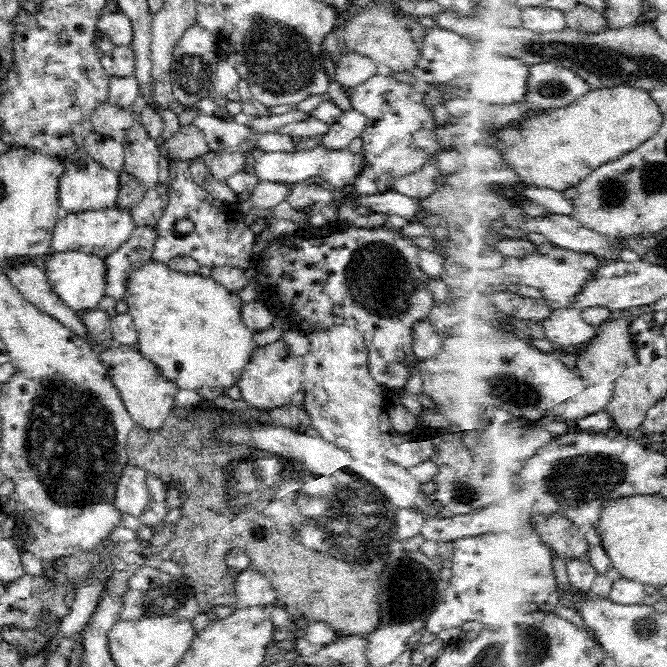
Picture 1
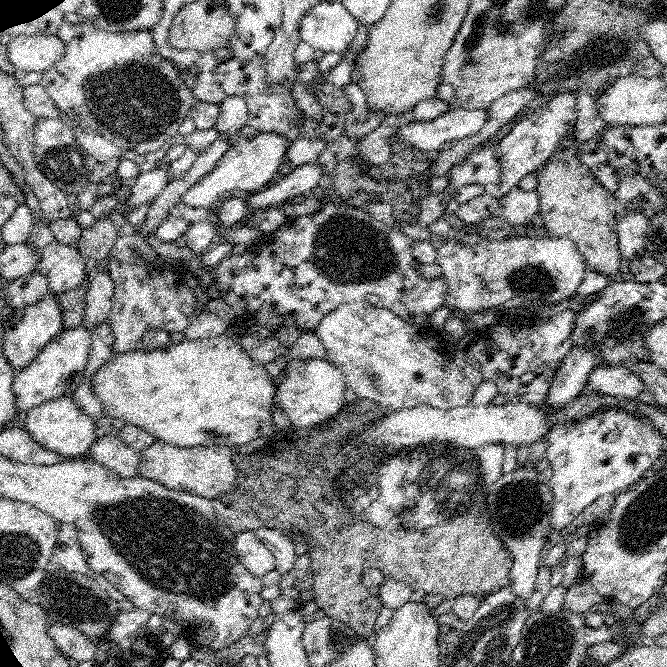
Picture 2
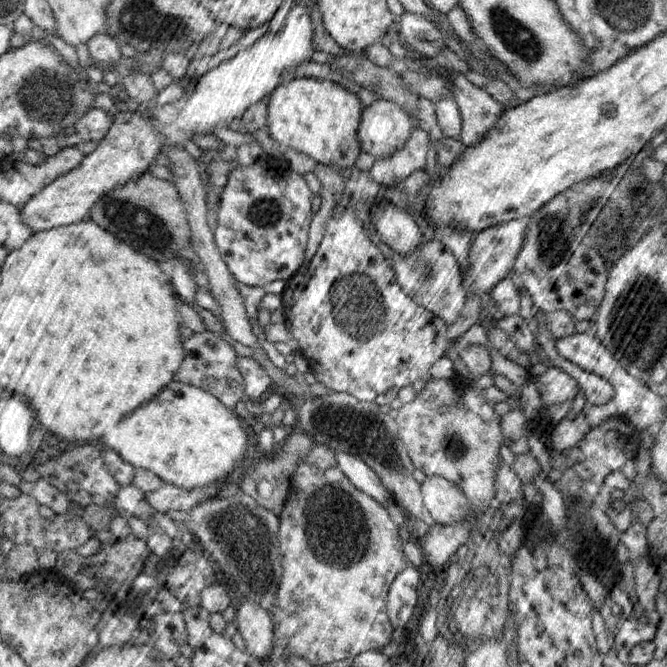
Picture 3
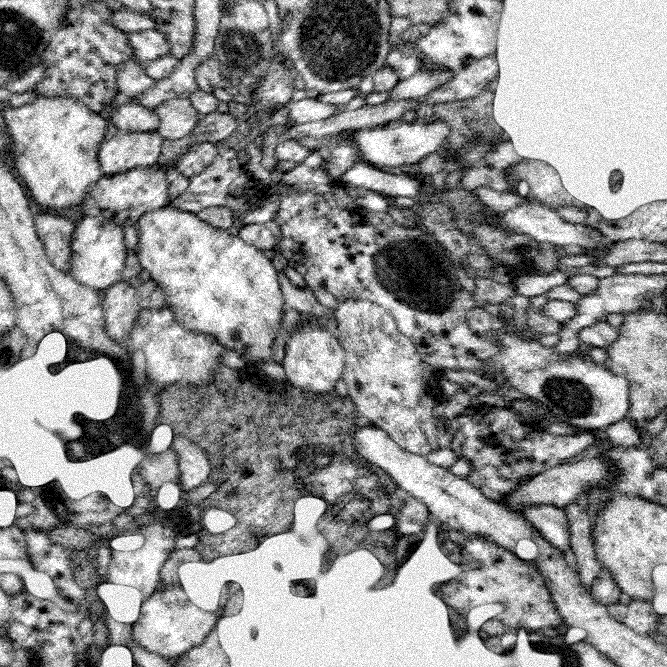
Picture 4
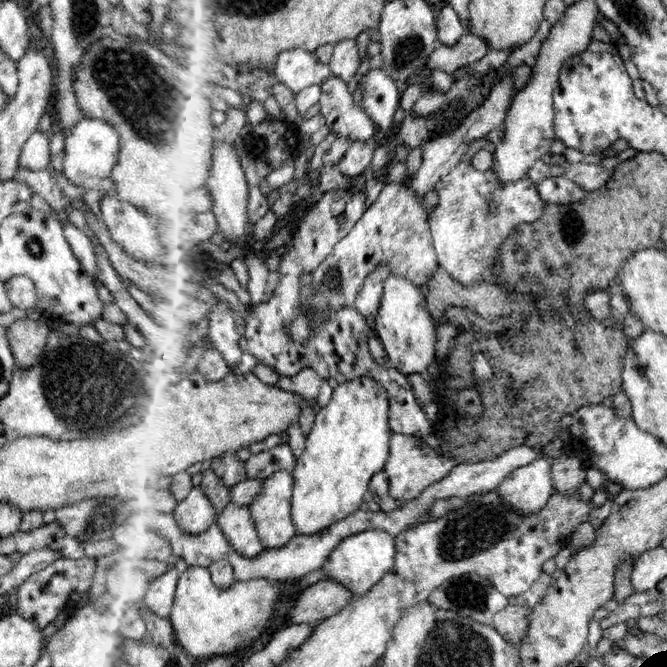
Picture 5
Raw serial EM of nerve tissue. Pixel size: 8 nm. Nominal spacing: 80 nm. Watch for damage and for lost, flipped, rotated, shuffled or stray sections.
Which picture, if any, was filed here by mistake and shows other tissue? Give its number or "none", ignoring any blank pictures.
3

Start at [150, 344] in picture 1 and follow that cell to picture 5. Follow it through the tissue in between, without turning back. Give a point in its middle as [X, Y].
[350, 441]

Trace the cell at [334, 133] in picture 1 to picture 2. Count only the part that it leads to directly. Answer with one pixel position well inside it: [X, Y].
[233, 114]

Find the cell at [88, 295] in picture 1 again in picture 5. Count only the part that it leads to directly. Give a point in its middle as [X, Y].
[363, 556]

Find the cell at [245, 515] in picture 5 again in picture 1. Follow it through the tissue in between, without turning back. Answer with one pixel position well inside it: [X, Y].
[85, 186]

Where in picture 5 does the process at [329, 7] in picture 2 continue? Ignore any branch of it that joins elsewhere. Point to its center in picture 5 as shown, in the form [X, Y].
[90, 147]

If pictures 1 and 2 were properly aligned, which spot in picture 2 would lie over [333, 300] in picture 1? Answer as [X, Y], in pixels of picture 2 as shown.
[322, 290]

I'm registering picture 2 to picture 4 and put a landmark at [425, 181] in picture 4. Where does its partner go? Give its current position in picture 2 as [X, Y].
[304, 170]

